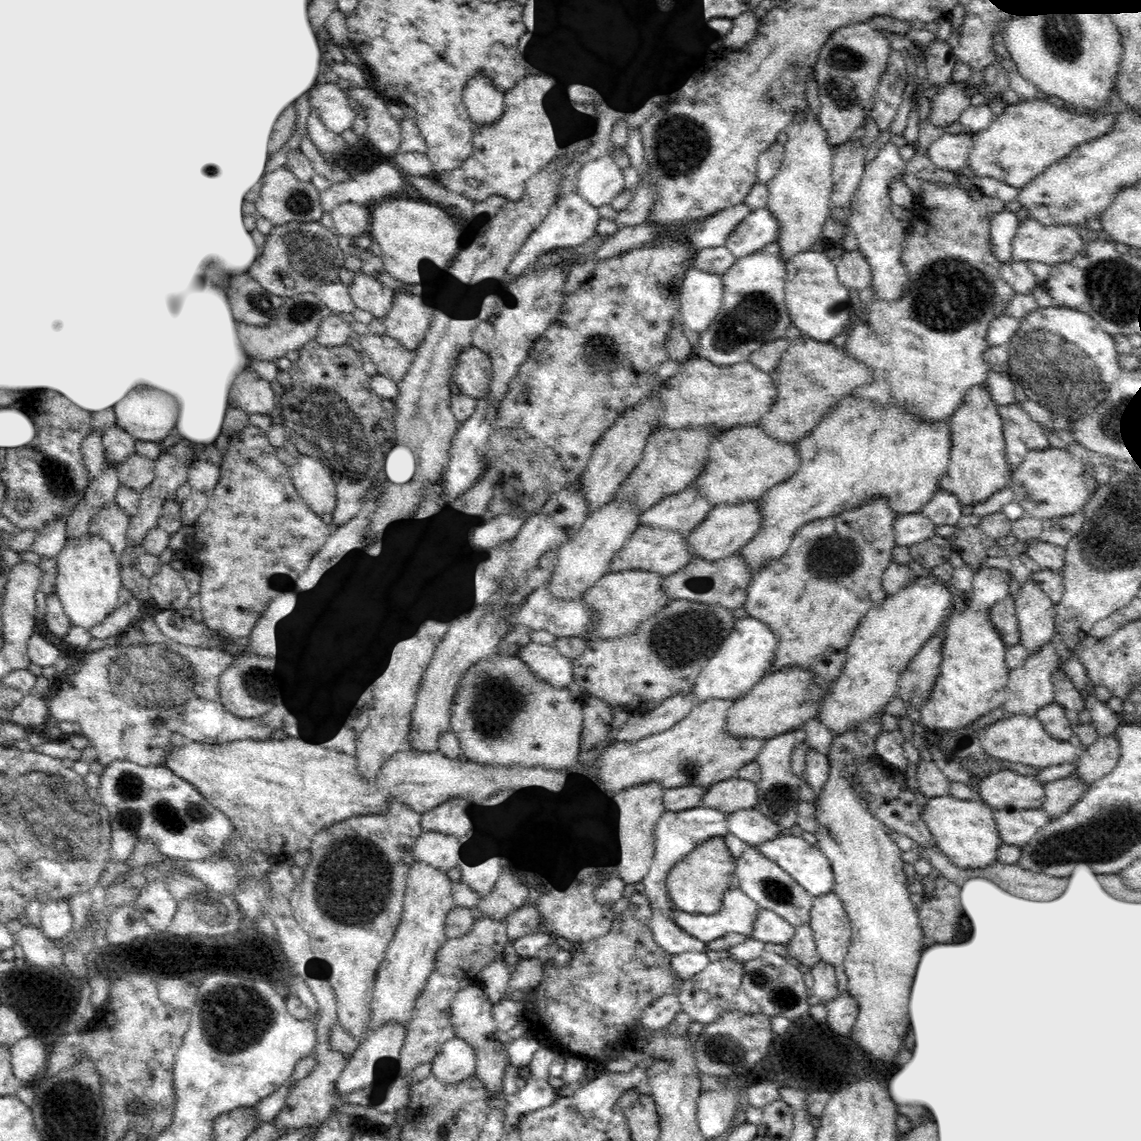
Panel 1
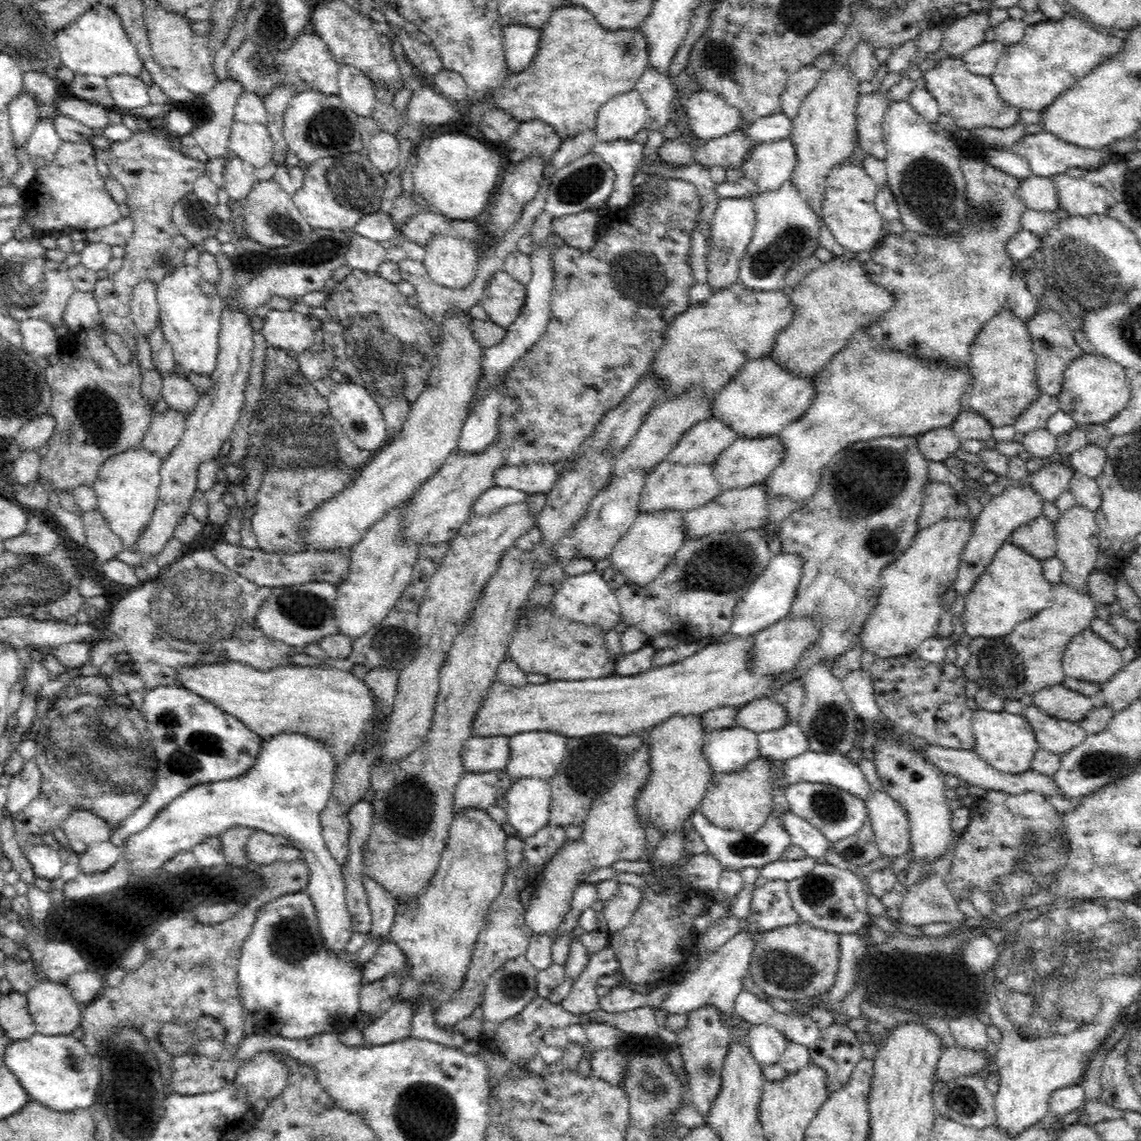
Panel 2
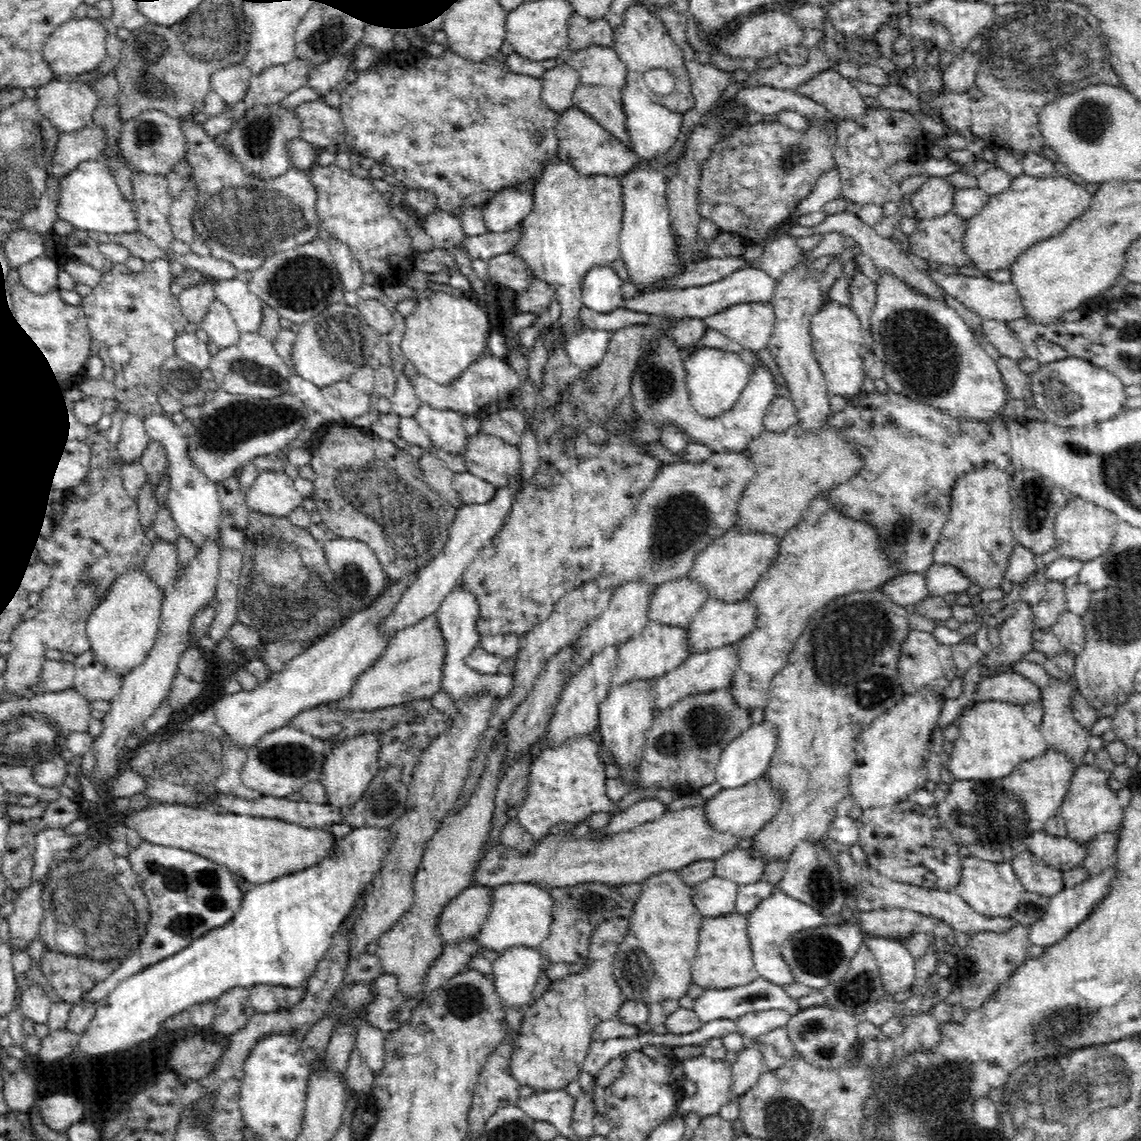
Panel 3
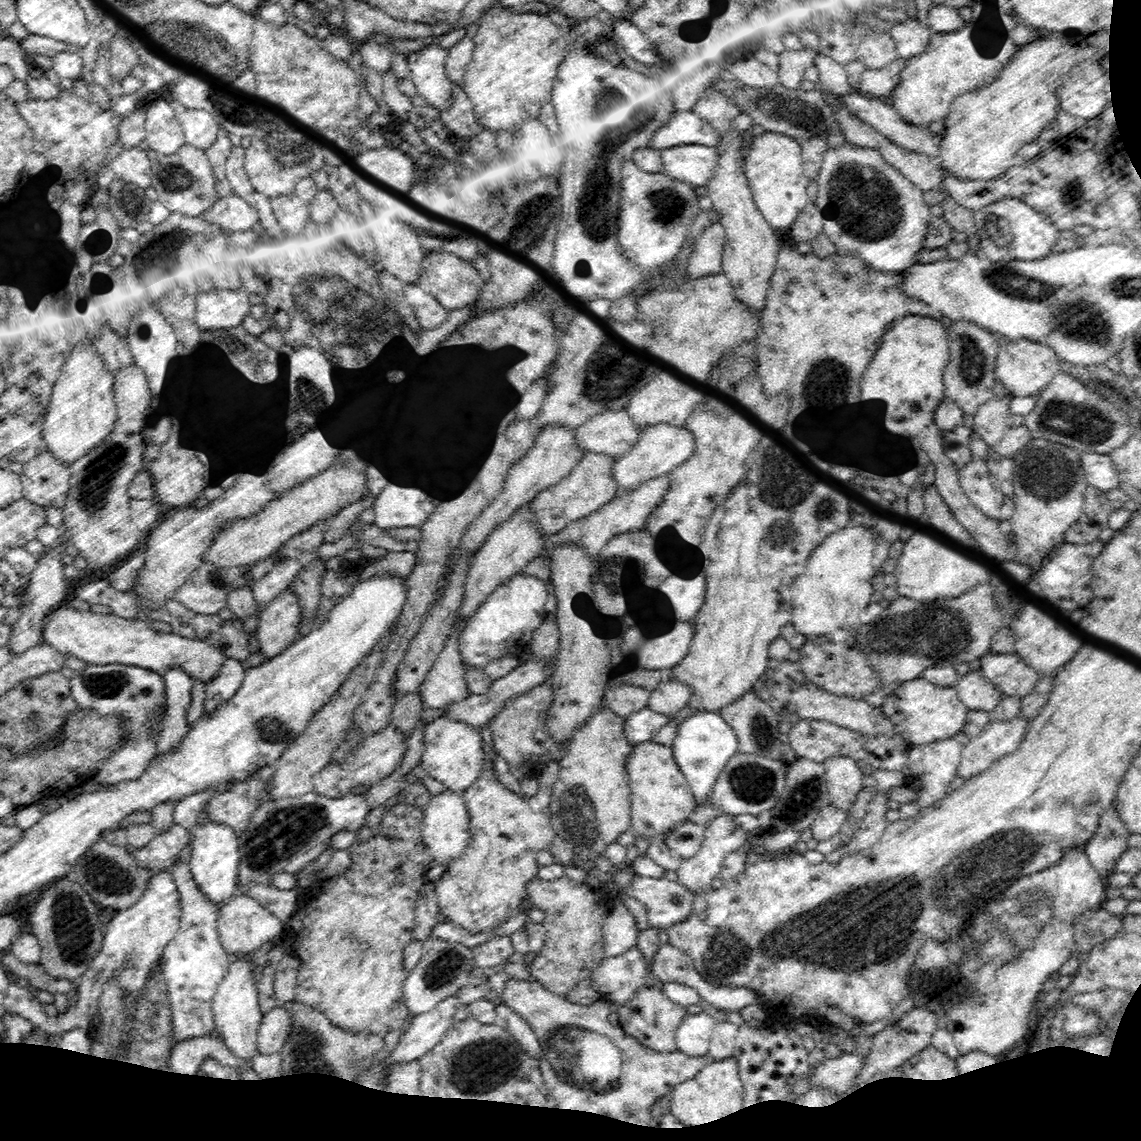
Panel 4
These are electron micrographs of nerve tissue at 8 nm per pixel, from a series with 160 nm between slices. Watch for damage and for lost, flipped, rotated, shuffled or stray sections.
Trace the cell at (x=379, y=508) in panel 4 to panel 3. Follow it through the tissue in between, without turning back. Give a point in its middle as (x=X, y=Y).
(x=458, y=615)

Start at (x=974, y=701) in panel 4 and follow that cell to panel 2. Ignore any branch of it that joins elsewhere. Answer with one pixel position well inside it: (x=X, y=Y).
(x=1059, y=737)

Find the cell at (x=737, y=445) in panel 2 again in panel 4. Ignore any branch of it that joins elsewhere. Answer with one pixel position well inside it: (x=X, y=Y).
(x=661, y=449)

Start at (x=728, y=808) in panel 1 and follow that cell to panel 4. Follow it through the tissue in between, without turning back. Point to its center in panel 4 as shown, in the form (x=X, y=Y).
(x=668, y=699)

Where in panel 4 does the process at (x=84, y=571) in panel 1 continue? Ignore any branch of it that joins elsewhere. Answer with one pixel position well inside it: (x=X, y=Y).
(x=82, y=413)

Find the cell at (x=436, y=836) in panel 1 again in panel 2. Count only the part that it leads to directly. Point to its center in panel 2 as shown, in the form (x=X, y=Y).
(x=477, y=791)

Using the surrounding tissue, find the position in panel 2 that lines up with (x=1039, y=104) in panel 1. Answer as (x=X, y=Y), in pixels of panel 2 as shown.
(x=1072, y=15)

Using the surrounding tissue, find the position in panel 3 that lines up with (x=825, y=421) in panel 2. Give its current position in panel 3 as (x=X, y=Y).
(x=815, y=568)

